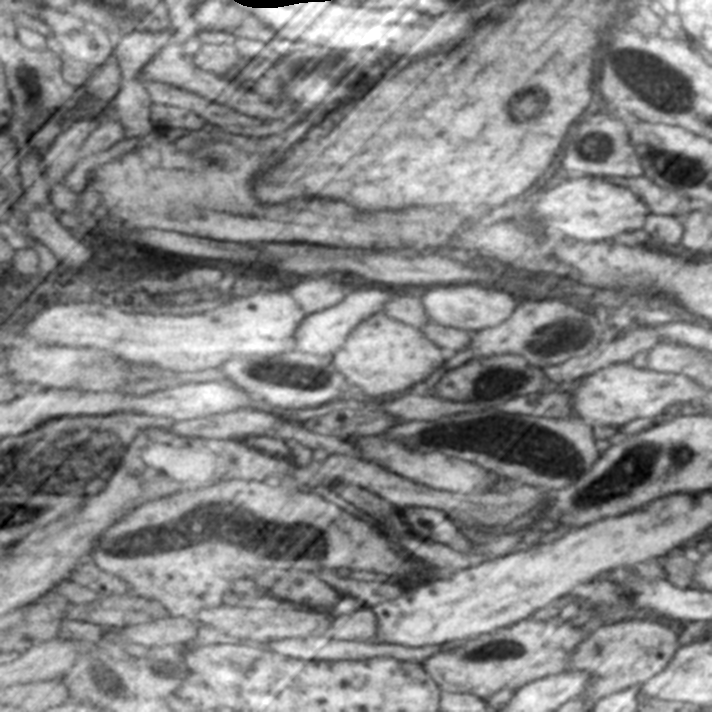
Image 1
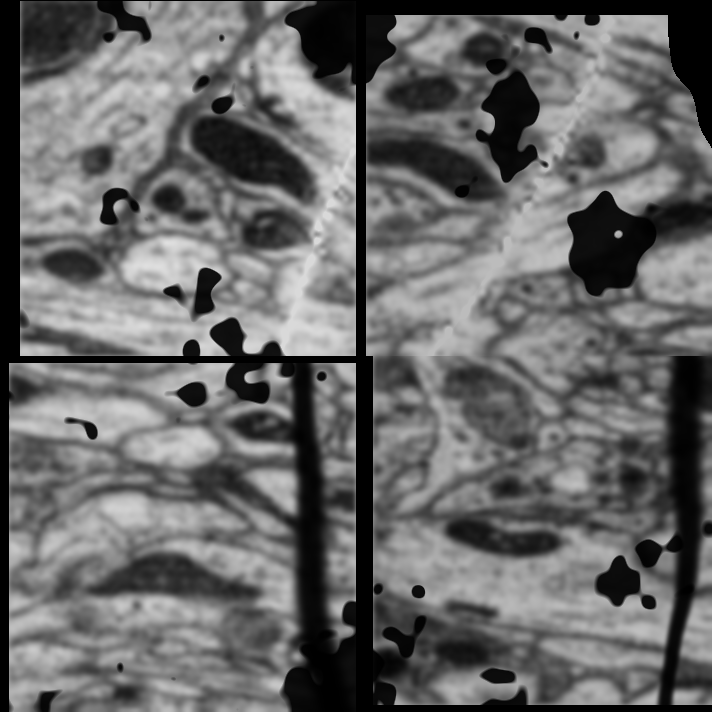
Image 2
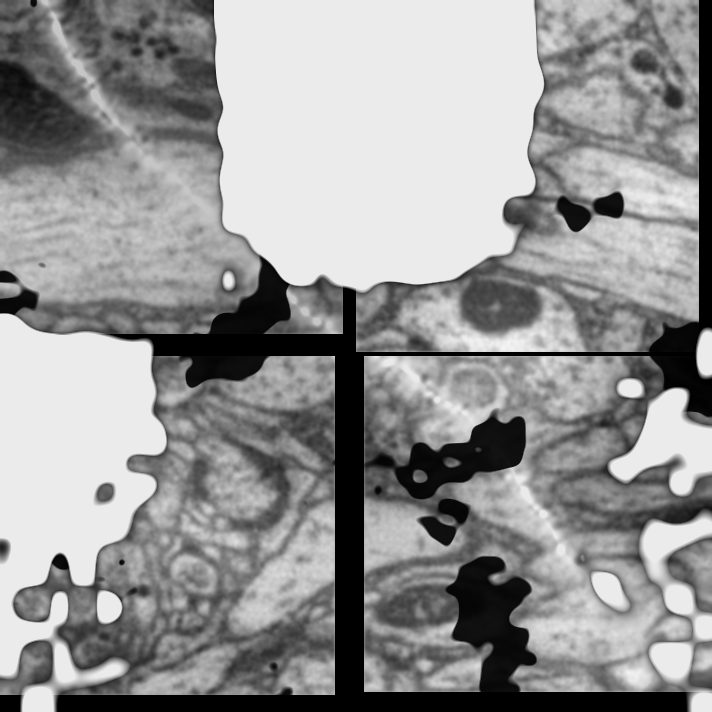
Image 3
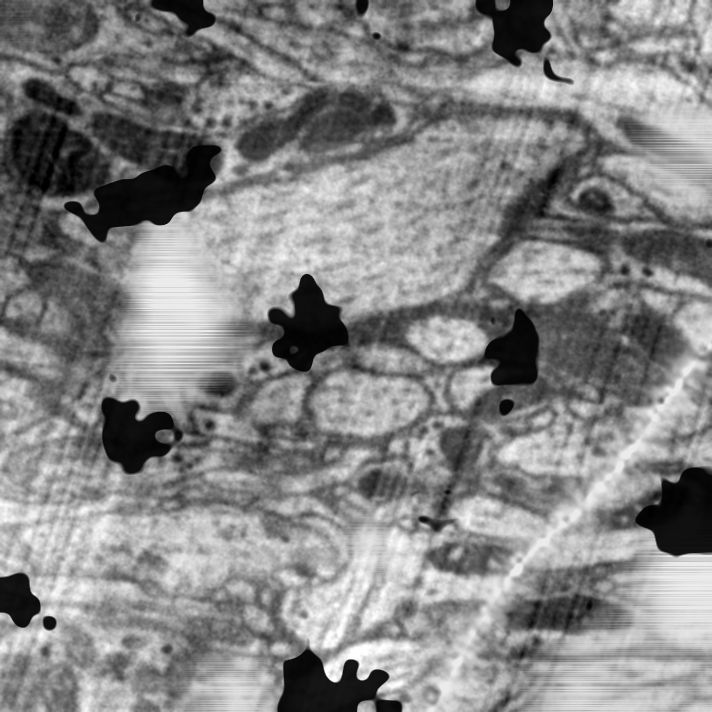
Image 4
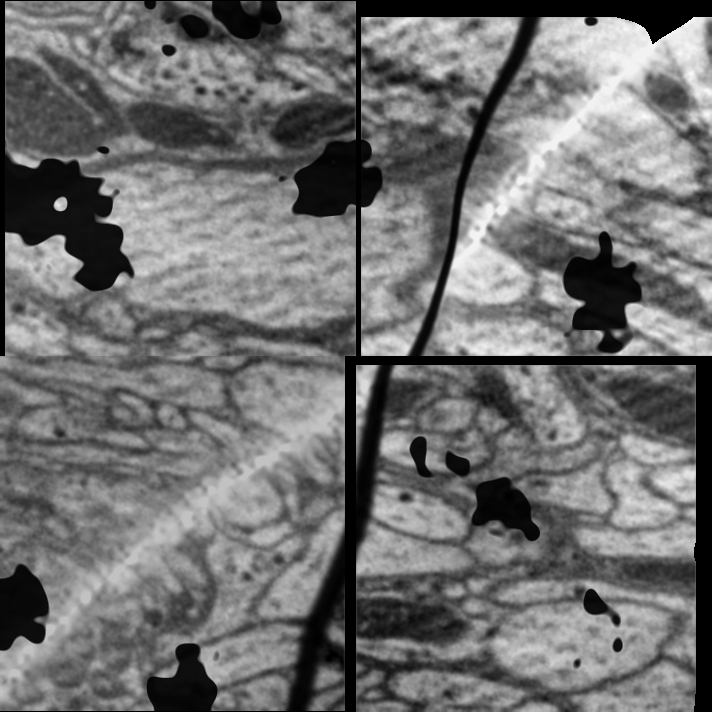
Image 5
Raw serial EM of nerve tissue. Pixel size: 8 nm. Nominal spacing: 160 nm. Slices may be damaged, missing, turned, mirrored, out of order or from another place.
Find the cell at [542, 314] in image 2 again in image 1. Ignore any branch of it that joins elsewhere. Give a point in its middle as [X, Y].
[621, 655]

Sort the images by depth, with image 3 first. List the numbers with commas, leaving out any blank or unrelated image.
3, 5, 4, 1, 2

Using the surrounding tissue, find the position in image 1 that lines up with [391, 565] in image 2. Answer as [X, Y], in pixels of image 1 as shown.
[81, 186]

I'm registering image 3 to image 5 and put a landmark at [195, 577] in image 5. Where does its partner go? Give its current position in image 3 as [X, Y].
[195, 583]

